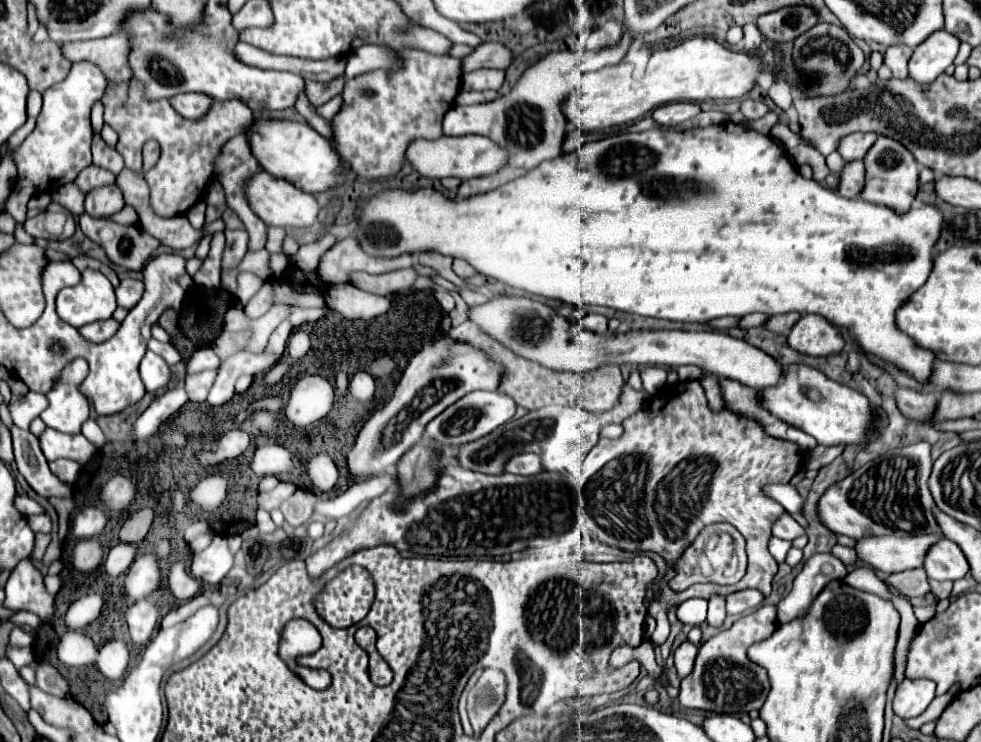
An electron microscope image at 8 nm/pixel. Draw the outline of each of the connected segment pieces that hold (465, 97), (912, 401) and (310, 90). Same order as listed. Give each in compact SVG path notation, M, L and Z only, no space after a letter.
M460 91L460 95L456 97L458 105L472 105L472 103L488 103L492 99L496 99L498 93L496 91Z
M900 387L896 391L896 405L900 407L902 415L908 419L918 419L924 423L924 419L932 417L932 411L936 409L936 403L940 399L940 393L922 393L914 389Z
M338 77L330 83L316 83L316 81L306 81L306 97L314 107L324 105L330 101L334 95L340 95L344 89L344 77Z

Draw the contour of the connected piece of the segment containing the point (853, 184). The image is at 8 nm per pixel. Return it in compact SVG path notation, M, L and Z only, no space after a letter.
M850 161L838 173L838 195L846 197L846 199L854 199L854 197L858 197L862 187L864 187L864 163Z

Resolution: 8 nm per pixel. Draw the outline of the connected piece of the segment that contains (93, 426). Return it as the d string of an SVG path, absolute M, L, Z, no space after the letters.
M88 419L88 421L84 423L82 435L84 435L88 441L92 441L96 447L104 447L104 443L106 443L104 433L102 433L102 429L98 427L98 423L96 423L94 419Z

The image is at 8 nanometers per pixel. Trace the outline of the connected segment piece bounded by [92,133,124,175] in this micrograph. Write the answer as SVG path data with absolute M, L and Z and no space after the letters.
M98 133L92 135L92 157L94 157L94 165L104 167L104 169L112 171L114 175L124 169L124 161L122 161L120 153L116 149L112 149L110 145L106 145L106 141Z

